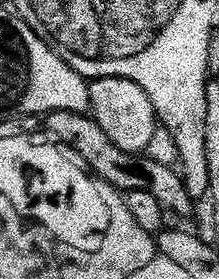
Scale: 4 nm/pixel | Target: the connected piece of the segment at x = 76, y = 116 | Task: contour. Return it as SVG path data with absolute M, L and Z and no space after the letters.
M51 112L45 117L44 128L59 144L66 144L76 150L76 154L84 158L87 168L94 175L108 182L119 192L127 194L132 191L147 191L162 207L176 210L185 218L192 217L196 201L188 194L181 175L174 168L160 166L160 162L152 162L148 155L120 150L120 146L116 146L116 142L112 142L112 138L108 138L104 130L100 130L93 115L84 112Z

